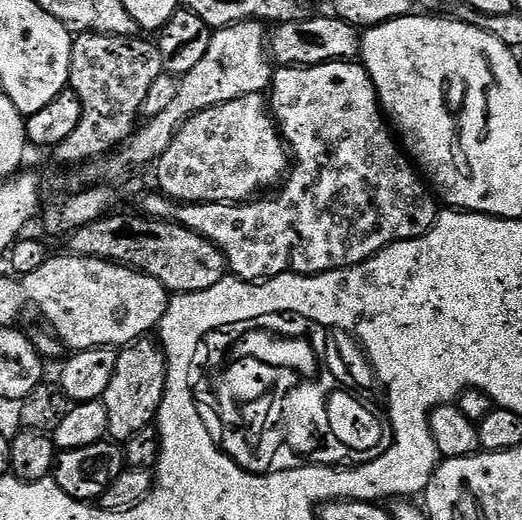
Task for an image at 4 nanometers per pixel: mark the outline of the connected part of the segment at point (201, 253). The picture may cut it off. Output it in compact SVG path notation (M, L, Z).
M140 212L116 213L72 230L68 234L68 252L75 257L98 257L138 269L159 279L173 295L207 291L207 287L215 287L215 283L227 275L223 251L219 251L211 239L177 224L176 220L161 221L158 217L146 217Z

